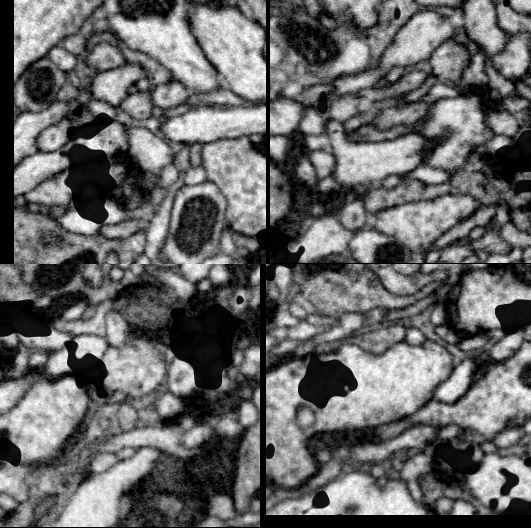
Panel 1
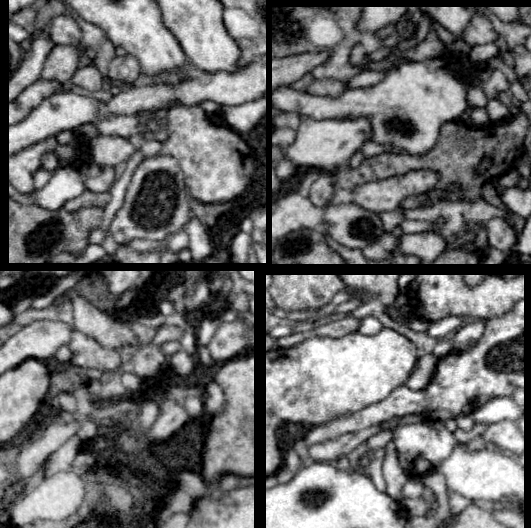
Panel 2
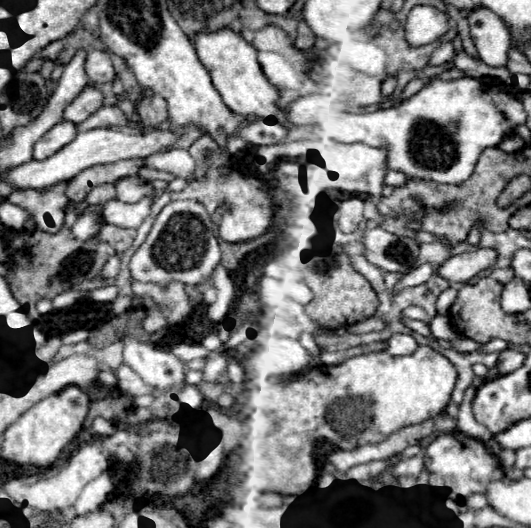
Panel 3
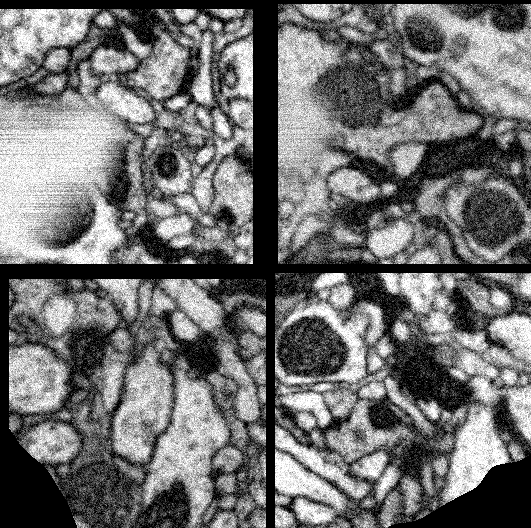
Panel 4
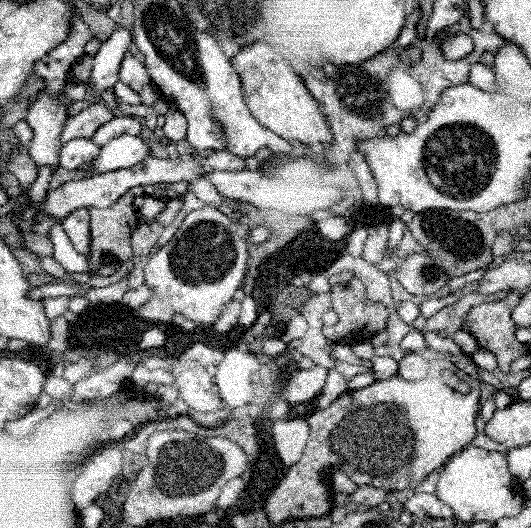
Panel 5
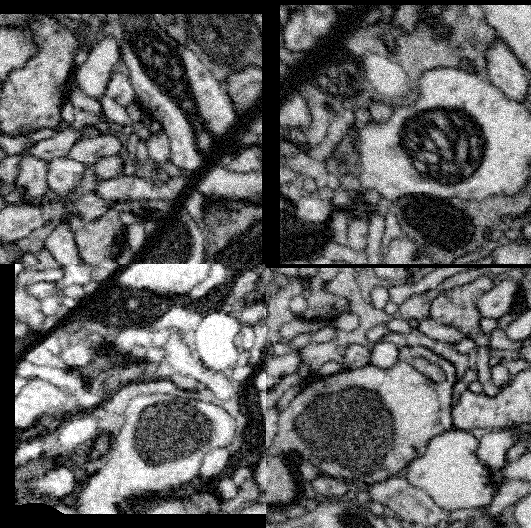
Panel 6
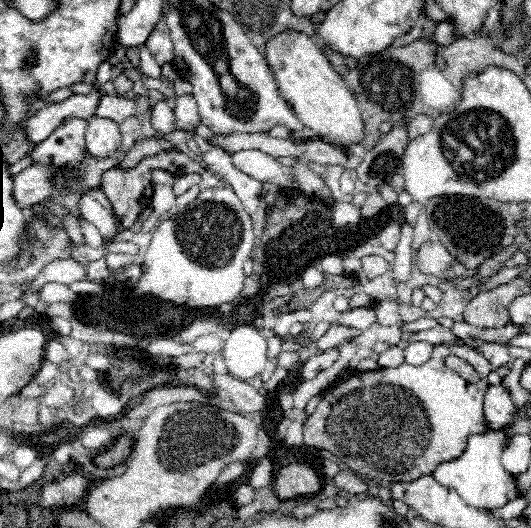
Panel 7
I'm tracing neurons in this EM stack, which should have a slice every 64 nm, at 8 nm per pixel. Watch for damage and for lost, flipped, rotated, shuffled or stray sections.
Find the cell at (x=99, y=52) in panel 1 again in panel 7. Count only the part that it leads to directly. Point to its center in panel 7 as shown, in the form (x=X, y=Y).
(x=159, y=45)

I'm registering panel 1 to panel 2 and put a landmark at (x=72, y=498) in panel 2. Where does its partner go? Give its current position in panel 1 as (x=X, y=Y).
(x=104, y=518)

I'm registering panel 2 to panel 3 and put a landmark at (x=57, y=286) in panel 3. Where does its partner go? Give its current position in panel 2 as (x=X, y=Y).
(x=34, y=252)

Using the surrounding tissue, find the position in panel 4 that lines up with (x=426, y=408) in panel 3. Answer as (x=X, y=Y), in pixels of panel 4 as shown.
(x=296, y=45)

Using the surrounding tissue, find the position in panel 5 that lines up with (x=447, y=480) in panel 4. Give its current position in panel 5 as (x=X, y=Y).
(x=16, y=271)

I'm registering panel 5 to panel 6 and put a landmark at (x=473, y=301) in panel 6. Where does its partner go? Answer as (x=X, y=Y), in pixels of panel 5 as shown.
(x=501, y=315)

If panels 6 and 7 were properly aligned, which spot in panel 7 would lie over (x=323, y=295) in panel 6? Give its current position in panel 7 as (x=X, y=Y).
(x=364, y=291)

